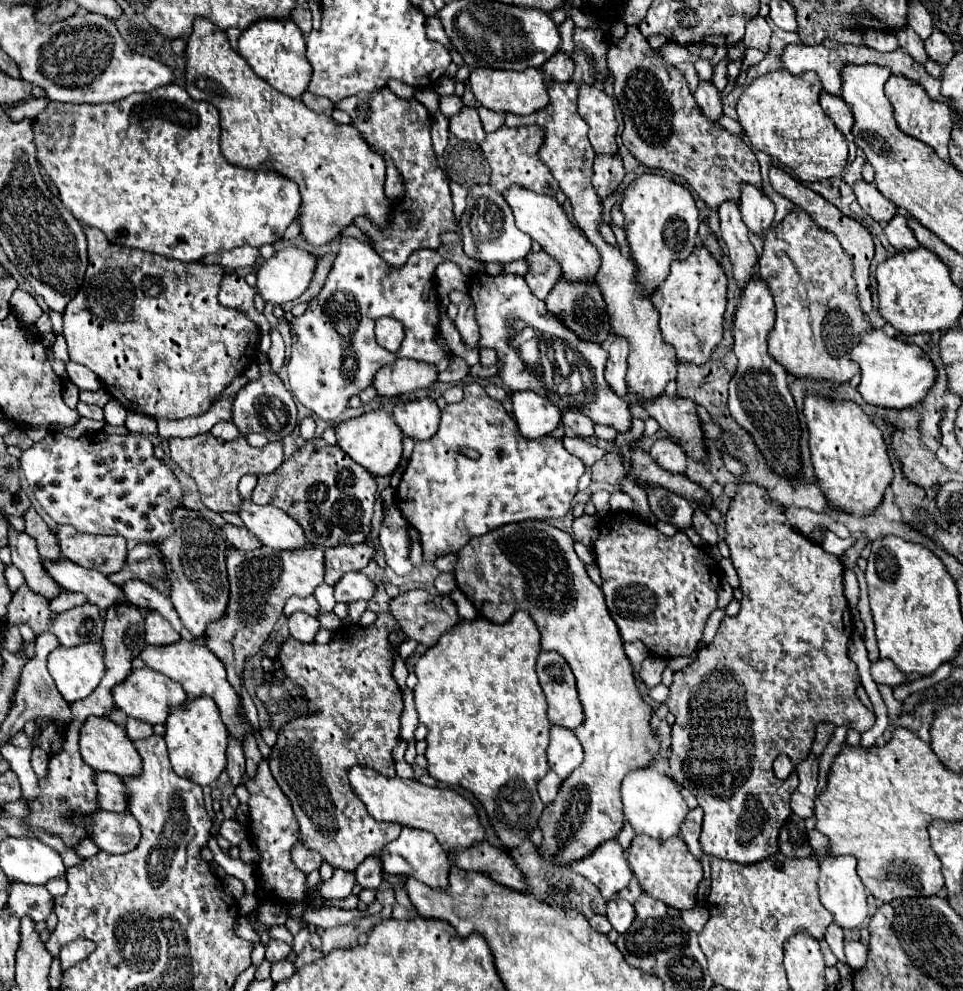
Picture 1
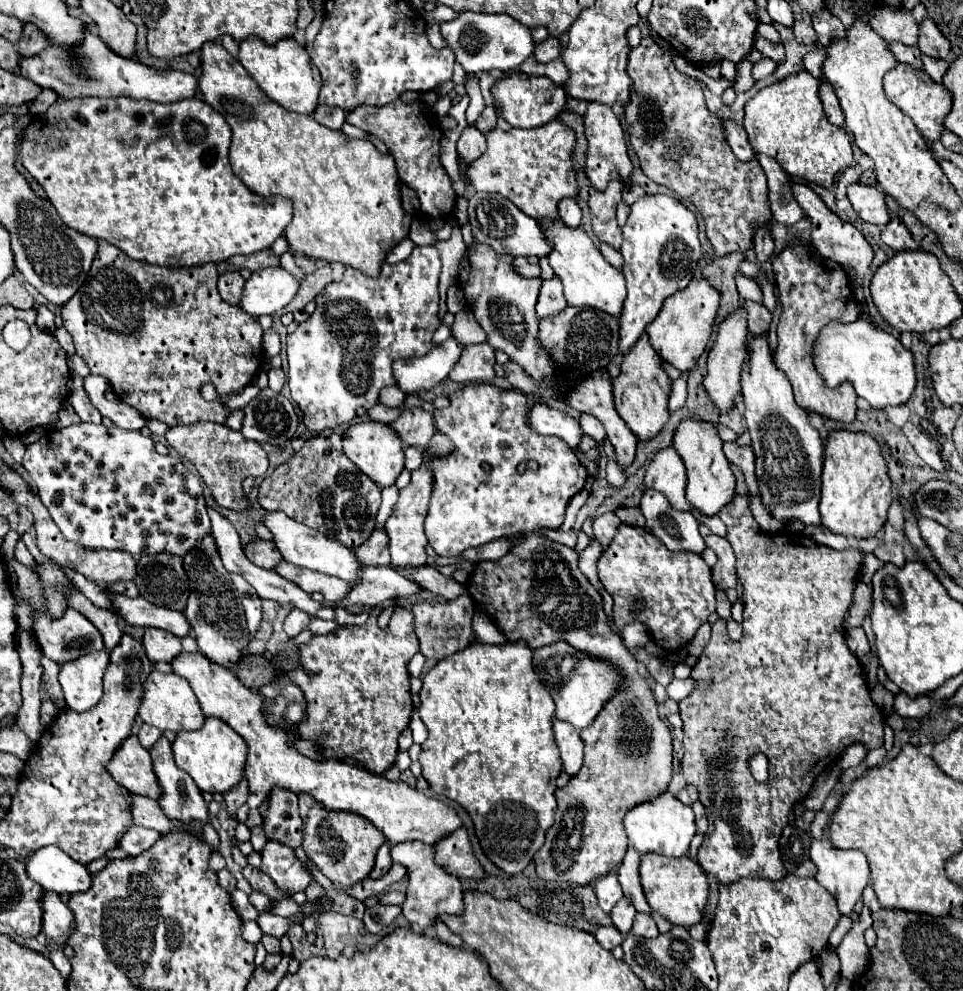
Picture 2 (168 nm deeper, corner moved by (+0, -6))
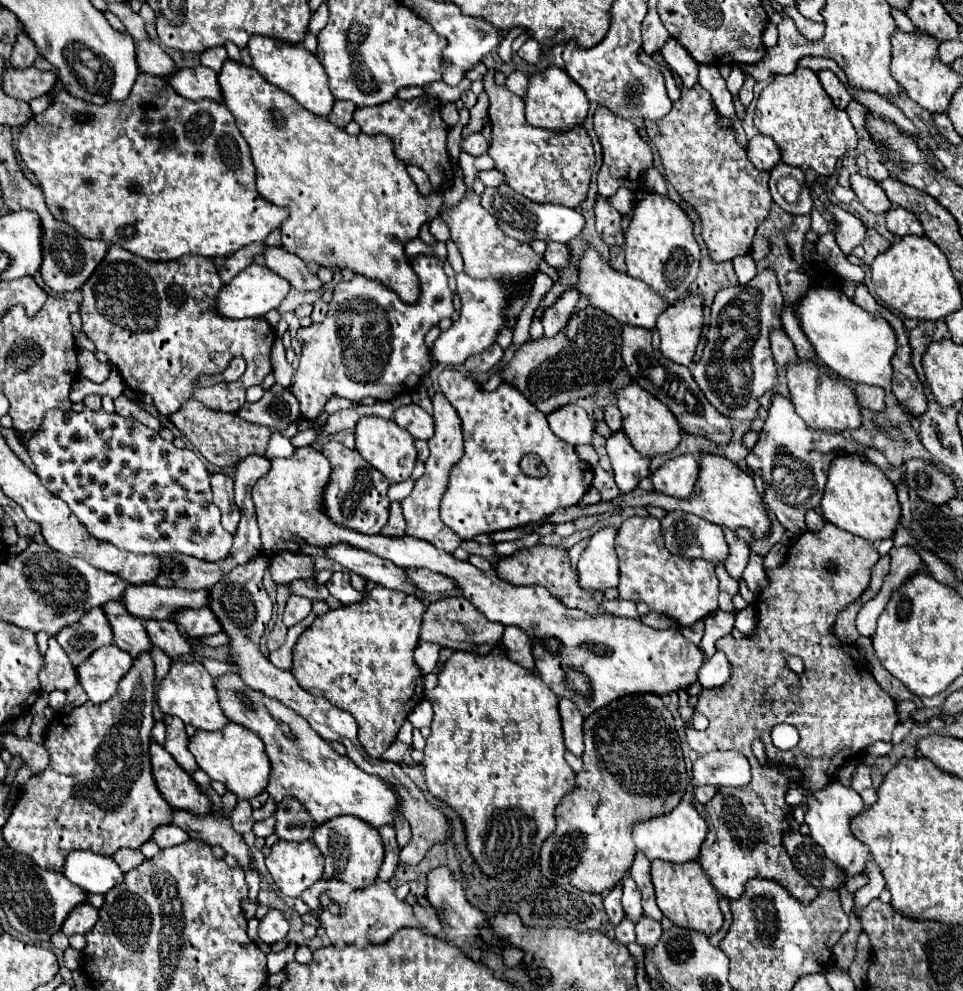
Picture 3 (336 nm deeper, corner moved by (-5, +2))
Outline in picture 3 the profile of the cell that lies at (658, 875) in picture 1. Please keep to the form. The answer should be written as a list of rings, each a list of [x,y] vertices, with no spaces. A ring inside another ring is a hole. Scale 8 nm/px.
[[[652,861],[652,883],[656,889],[656,903],[660,911],[676,927],[694,929],[708,937],[720,931],[724,917],[718,907],[718,893],[712,889],[708,875],[702,871],[698,861],[688,861],[688,865],[668,865],[666,861]]]

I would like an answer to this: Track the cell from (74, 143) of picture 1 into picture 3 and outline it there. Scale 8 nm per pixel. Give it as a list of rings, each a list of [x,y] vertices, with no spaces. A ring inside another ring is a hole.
[[[140,73],[130,97],[126,99],[126,105],[130,107],[130,113],[128,113],[126,119],[120,119],[120,117],[116,117],[116,103],[112,103],[112,101],[108,105],[92,105],[92,103],[80,101],[76,97],[70,97],[64,91],[58,91],[52,99],[52,105],[44,113],[34,115],[32,121],[28,121],[28,125],[20,133],[20,139],[18,139],[20,159],[36,175],[36,179],[40,183],[40,189],[46,197],[46,205],[48,205],[50,213],[56,219],[72,225],[82,237],[102,239],[110,245],[120,245],[122,249],[128,249],[130,253],[134,253],[138,257],[144,257],[144,259],[150,259],[150,261],[172,261],[172,259],[178,259],[186,253],[196,253],[196,255],[202,255],[202,257],[226,257],[226,255],[242,249],[244,245],[264,241],[268,237],[268,233],[278,229],[282,225],[282,221],[288,217],[286,209],[282,209],[278,205],[272,205],[270,201],[264,201],[258,195],[256,181],[252,177],[250,147],[248,147],[246,139],[242,137],[242,133],[238,131],[234,115],[226,109],[224,103],[188,101],[188,99],[180,97],[168,85],[168,81],[164,81],[160,77]]]

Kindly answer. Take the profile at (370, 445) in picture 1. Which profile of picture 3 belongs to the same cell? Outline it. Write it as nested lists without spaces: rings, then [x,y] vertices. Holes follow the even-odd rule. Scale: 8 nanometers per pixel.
[[[362,417],[356,425],[356,449],[358,453],[374,467],[378,469],[388,481],[398,483],[412,475],[414,463],[416,463],[416,447],[414,437],[400,429],[392,419],[380,419],[380,417]]]

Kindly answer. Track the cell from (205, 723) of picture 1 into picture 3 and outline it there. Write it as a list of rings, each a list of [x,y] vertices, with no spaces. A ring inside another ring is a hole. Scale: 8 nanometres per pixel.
[[[228,723],[220,731],[196,731],[196,735],[190,739],[188,745],[190,753],[196,757],[198,767],[212,779],[226,785],[228,791],[232,791],[238,799],[252,799],[260,795],[270,777],[270,759],[264,751],[262,739],[252,733],[246,727],[240,727],[236,723]]]

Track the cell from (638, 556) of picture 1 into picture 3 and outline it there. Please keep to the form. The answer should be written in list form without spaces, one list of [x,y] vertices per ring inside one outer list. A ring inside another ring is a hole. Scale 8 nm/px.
[[[630,517],[622,523],[616,535],[616,553],[620,559],[620,597],[630,599],[634,603],[646,603],[650,611],[664,613],[678,621],[680,627],[694,625],[696,621],[704,619],[706,615],[718,609],[718,577],[714,565],[708,561],[684,561],[682,557],[672,557],[664,547],[660,537],[660,521],[654,517]]]

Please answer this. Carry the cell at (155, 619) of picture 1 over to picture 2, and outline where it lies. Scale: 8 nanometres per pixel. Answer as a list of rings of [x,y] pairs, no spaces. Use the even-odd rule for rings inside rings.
[[[145,629],[143,645],[145,645],[147,657],[153,663],[157,663],[157,661],[169,663],[175,655],[181,653],[181,639],[163,629]]]

